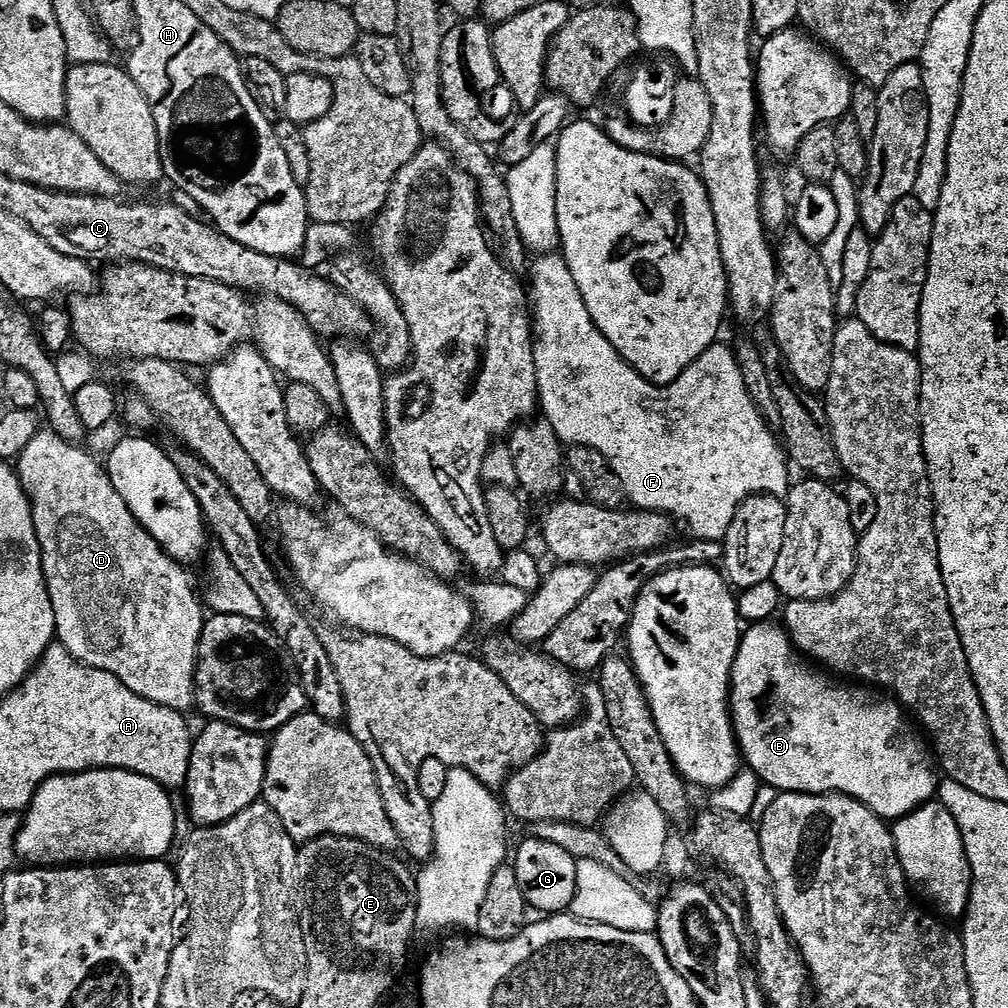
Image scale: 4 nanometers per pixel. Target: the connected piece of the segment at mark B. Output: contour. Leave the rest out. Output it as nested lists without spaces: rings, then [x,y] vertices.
[[[772,622],[753,623],[741,635],[740,649],[732,667],[732,686],[730,689],[732,727],[736,730],[736,742],[740,745],[740,750],[747,767],[755,771],[767,787],[776,789],[777,793],[809,792],[815,796],[823,796],[825,794],[853,796],[855,800],[862,801],[875,816],[880,817],[885,822],[895,822],[902,816],[909,816],[916,808],[929,803],[937,795],[938,776],[934,771],[934,764],[930,759],[930,752],[926,747],[925,741],[923,739],[920,741],[912,732],[908,732],[904,736],[903,730],[900,729],[901,709],[891,699],[888,699],[889,701],[879,700],[878,697],[871,696],[868,692],[851,692],[848,688],[839,688],[838,685],[831,684],[826,677],[819,676],[815,672],[815,670],[817,671],[815,667],[812,667],[812,669],[807,668],[804,664],[800,664],[801,657],[798,655],[796,649],[792,647],[791,640],[788,639],[787,635],[779,627],[776,629],[774,624]]]

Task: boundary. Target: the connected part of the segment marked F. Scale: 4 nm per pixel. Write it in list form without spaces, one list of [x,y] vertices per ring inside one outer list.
[[[555,251],[545,252],[535,257],[537,260],[532,264],[532,284],[530,280],[530,304],[534,309],[534,347],[536,350],[536,391],[538,393],[538,408],[543,419],[554,426],[558,438],[568,446],[581,444],[590,446],[606,458],[606,462],[618,474],[622,482],[622,490],[629,505],[646,512],[659,512],[669,517],[677,516],[680,520],[688,523],[691,535],[698,540],[723,541],[724,535],[728,533],[730,522],[734,522],[734,514],[742,506],[744,500],[752,496],[779,496],[787,497],[790,487],[788,480],[789,461],[786,459],[785,449],[781,441],[770,427],[763,414],[754,406],[750,394],[746,390],[746,382],[742,382],[742,370],[736,361],[736,353],[730,347],[727,348],[723,342],[717,342],[708,348],[689,366],[679,378],[672,384],[652,384],[645,376],[640,376],[631,366],[621,358],[618,350],[610,346],[610,342],[598,330],[594,318],[590,316],[590,310],[586,308],[586,302],[582,298],[582,290],[578,290],[578,282],[574,280],[574,274],[570,272],[570,266],[565,262],[563,255]]]

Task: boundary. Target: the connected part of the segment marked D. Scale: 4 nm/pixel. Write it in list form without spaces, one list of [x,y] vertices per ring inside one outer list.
[[[42,430],[33,438],[30,446],[26,446],[26,450],[22,450],[22,454],[18,458],[20,485],[24,487],[24,492],[32,503],[34,526],[42,550],[44,577],[50,594],[50,602],[54,606],[56,640],[63,644],[66,651],[81,664],[114,674],[125,686],[134,690],[134,694],[146,698],[158,706],[173,708],[175,712],[183,714],[187,713],[187,708],[196,704],[196,659],[206,612],[200,609],[200,600],[196,597],[195,590],[188,585],[187,578],[179,572],[181,569],[178,567],[177,561],[164,553],[159,542],[143,528],[138,522],[138,518],[134,518],[134,514],[126,506],[122,494],[118,494],[118,490],[114,490],[114,482],[108,476],[107,467],[101,461],[99,464],[86,449],[80,447],[84,446],[59,436],[57,432]]]

